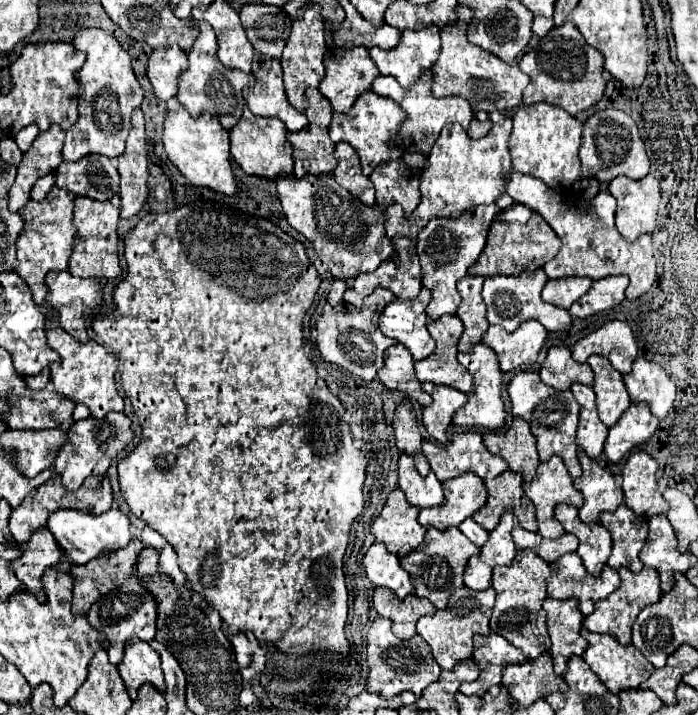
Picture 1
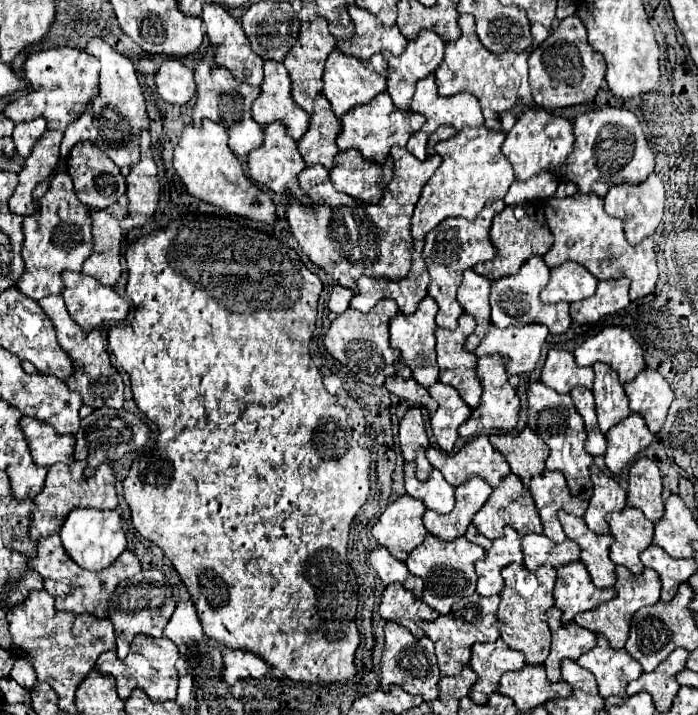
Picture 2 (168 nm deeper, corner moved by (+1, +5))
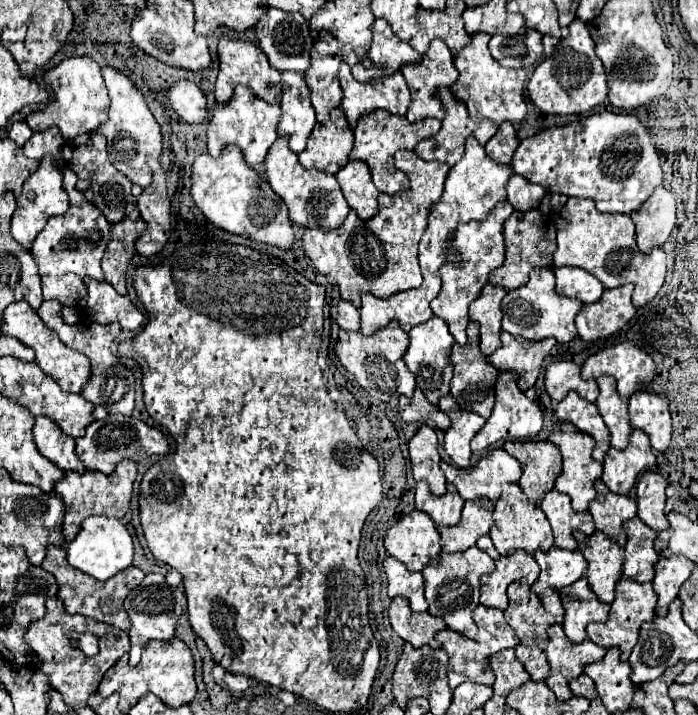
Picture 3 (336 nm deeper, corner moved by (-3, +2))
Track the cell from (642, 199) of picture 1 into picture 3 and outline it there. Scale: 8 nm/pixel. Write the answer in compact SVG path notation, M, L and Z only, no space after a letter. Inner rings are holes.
M660 186L636 214L630 214L630 218L636 224L638 248L650 254L652 248L662 246L670 238L676 226L676 200L670 190Z

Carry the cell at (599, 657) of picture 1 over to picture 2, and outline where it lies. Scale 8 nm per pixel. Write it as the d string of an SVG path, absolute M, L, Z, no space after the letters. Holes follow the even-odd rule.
M596 635L596 647L578 659L578 665L588 669L598 683L600 695L628 697L626 685L642 675L642 665L628 655L626 649L612 649L604 635Z

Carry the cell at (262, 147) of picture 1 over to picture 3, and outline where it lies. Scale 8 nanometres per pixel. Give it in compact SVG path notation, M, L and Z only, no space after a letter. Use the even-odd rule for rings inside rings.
M278 138L272 144L272 150L268 152L264 166L266 166L266 178L272 190L284 200L284 204L290 210L292 224L298 224L300 228L318 228L322 232L330 232L338 228L348 216L350 206L346 204L336 178L318 170L302 168L298 162L298 156L288 148L288 138Z

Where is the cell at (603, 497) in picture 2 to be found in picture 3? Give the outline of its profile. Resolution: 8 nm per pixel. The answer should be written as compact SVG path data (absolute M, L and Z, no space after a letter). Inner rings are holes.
M602 480L596 482L596 498L590 502L588 512L596 522L596 530L604 532L612 542L624 546L624 522L636 516L636 502L628 496L610 492Z

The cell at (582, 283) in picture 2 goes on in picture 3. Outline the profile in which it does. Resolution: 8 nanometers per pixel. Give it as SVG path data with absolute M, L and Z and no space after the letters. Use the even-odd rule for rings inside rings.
M572 266L554 268L554 276L556 276L558 294L576 298L584 304L598 302L604 292L604 286L600 286L600 280L592 278L592 274L580 268L572 268Z

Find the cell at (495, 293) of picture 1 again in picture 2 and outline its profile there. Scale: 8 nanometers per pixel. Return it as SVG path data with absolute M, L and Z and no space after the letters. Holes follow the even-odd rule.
M532 257L532 259L528 259L528 263L524 263L524 267L520 267L518 273L494 279L492 291L490 291L492 323L496 327L502 327L502 329L508 325L540 323L540 325L546 325L550 329L550 333L554 333L554 335L564 333L572 323L570 313L568 313L568 305L544 305L538 297L540 291L548 283L548 275L550 275L550 269L542 261L542 257ZM512 309L514 309L514 315L512 315Z

